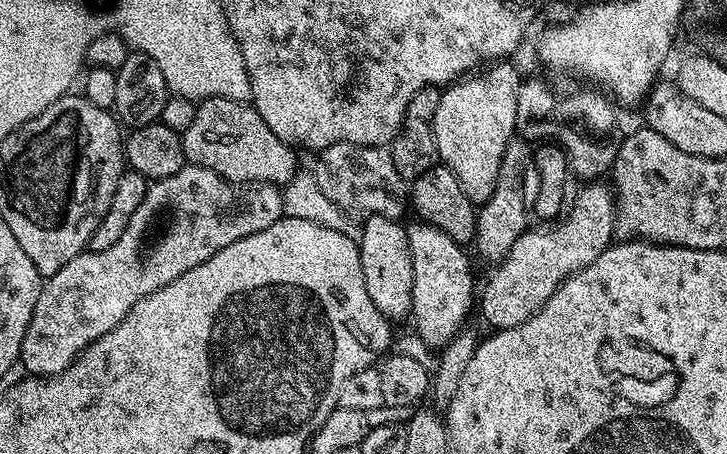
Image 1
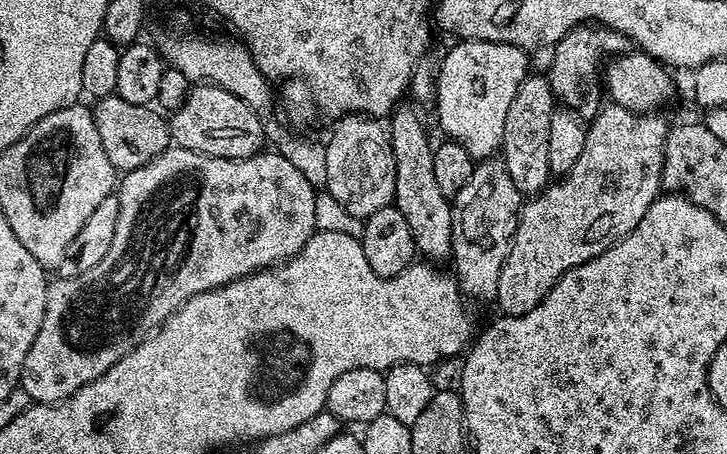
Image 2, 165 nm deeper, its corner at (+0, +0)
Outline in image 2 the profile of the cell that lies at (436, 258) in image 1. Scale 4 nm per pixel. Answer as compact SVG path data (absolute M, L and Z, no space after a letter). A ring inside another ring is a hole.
M397 107L390 116L390 135L396 167L394 207L402 210L402 218L406 218L410 225L417 253L432 262L447 261L452 254L452 206L449 197L442 194L438 181L434 179L434 144L433 141L428 141L428 132L420 121L421 113L415 107L404 107Z

